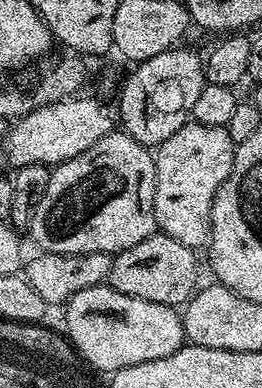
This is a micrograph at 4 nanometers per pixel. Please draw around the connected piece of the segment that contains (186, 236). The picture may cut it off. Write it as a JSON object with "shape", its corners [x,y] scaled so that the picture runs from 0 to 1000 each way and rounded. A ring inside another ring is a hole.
{"shape":[[[721,309],[656,358],[588,394],[588,577],[672,626],[756,647],[798,624],[802,567],[824,492],[870,461],[893,418],[901,366],[855,327],[794,327]]]}

